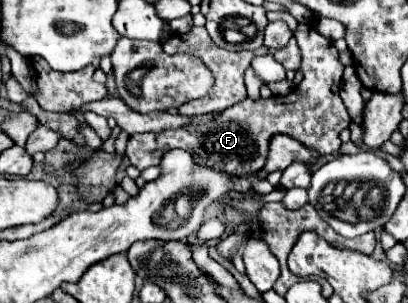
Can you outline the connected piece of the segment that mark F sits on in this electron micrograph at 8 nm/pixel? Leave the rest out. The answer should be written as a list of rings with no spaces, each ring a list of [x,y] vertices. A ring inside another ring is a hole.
[[[300,23],[294,31],[294,39],[302,51],[300,71],[304,77],[290,95],[270,97],[260,101],[242,101],[222,111],[210,125],[186,127],[186,129],[168,129],[160,133],[140,133],[132,135],[126,145],[126,157],[140,171],[158,165],[164,151],[180,147],[186,149],[198,159],[200,165],[210,165],[228,173],[244,175],[248,171],[262,169],[268,153],[268,141],[274,133],[292,135],[306,149],[316,151],[318,155],[334,155],[340,151],[340,131],[348,128],[350,116],[340,99],[340,81],[344,65],[338,59],[338,49],[326,37],[322,37],[312,25]]]

